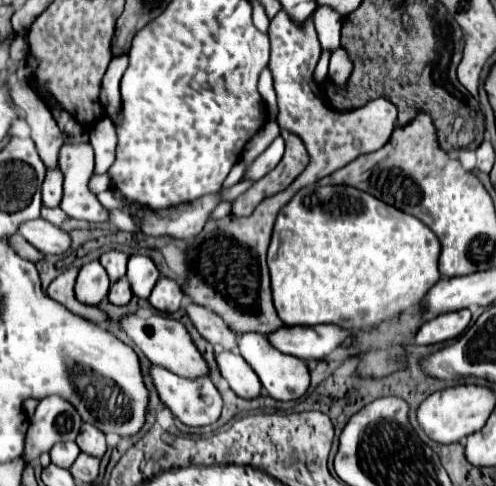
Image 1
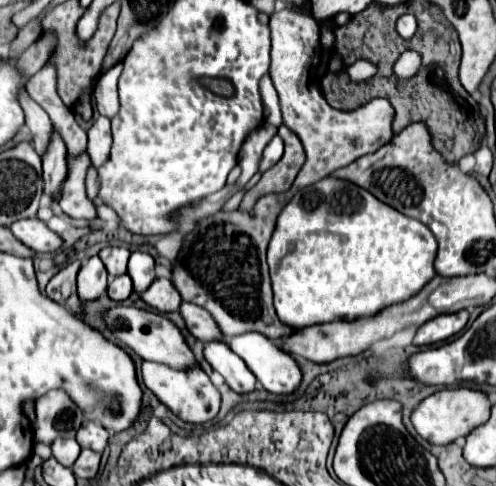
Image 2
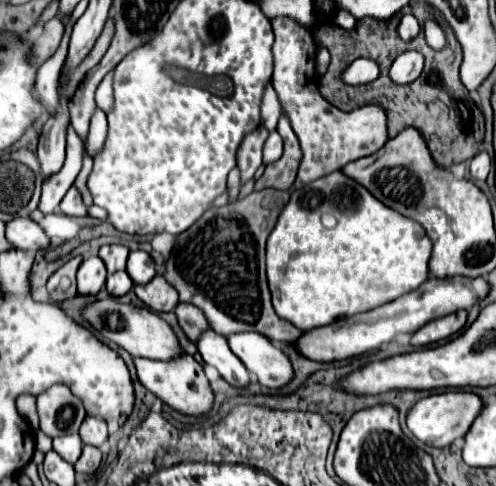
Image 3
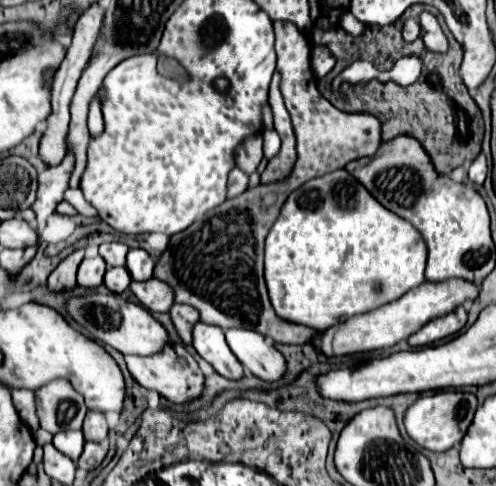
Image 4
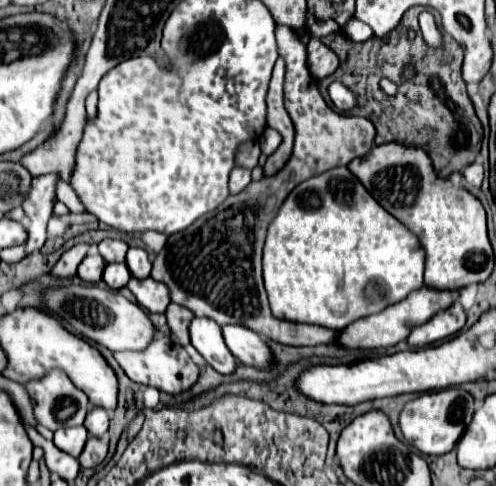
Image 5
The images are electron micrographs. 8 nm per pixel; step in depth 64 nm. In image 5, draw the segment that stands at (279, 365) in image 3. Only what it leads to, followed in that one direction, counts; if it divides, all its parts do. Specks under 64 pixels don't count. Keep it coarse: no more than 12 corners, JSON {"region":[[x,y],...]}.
{"region":[[240,324],[222,326],[224,342],[242,364],[272,362],[262,338]]}

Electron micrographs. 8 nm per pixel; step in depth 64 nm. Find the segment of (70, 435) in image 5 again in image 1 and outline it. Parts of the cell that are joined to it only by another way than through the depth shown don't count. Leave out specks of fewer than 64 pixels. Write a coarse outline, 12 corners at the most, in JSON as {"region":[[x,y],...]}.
{"region":[[58,442],[50,450],[52,462],[70,468],[80,454],[76,442]]}

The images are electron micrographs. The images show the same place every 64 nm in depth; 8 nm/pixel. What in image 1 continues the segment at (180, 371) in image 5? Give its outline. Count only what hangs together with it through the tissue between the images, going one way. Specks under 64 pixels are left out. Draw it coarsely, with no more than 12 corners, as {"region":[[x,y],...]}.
{"region":[[150,366],[160,400],[186,426],[220,418],[208,376],[182,378]]}

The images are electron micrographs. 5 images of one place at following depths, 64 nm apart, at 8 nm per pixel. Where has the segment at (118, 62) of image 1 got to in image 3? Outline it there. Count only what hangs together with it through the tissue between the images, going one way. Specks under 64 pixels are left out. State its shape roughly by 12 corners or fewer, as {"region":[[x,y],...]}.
{"region":[[112,72],[96,90],[96,104],[104,112],[112,108]]}

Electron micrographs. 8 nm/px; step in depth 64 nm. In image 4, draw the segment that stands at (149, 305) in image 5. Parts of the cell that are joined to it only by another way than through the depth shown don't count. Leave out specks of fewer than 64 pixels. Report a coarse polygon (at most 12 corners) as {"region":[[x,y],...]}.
{"region":[[156,278],[132,282],[138,302],[152,312],[168,312],[172,288]]}

